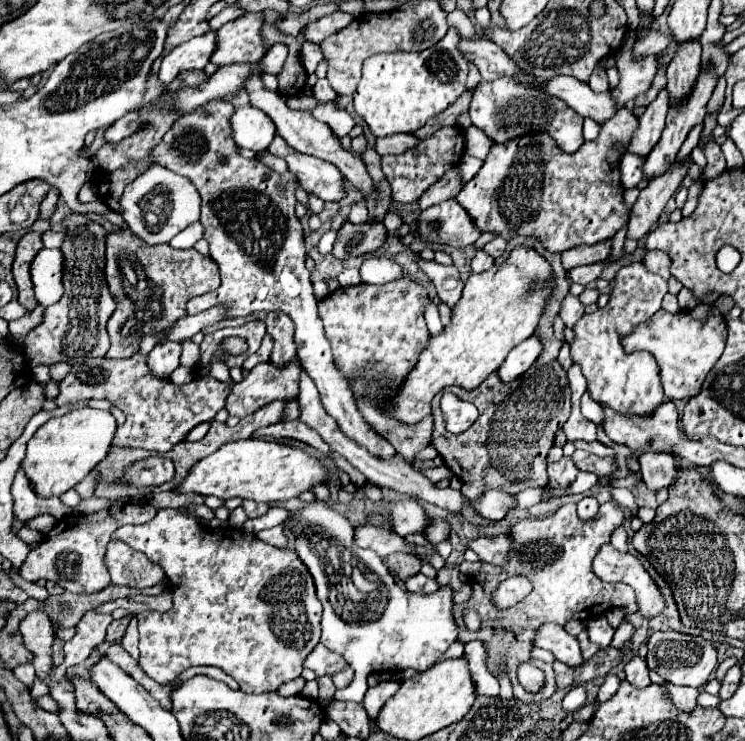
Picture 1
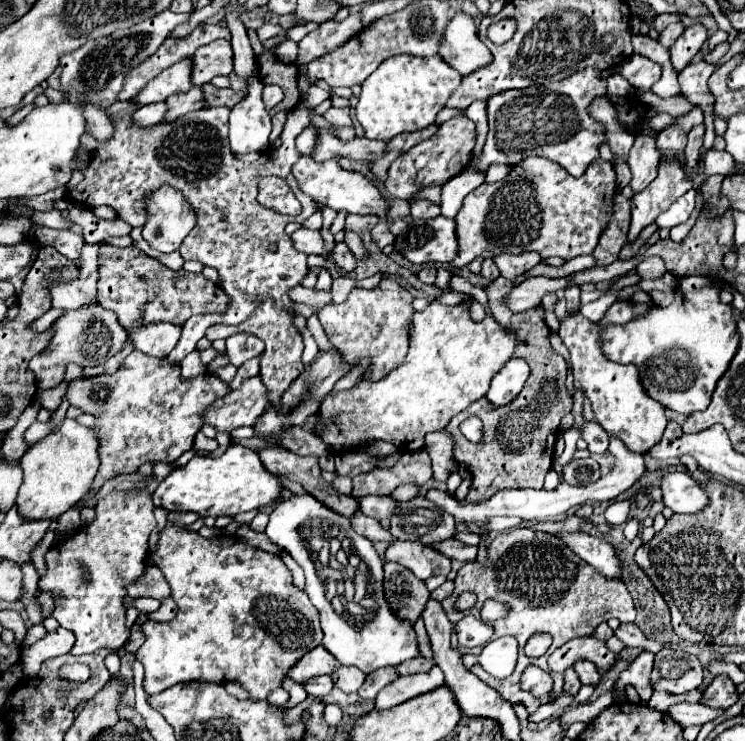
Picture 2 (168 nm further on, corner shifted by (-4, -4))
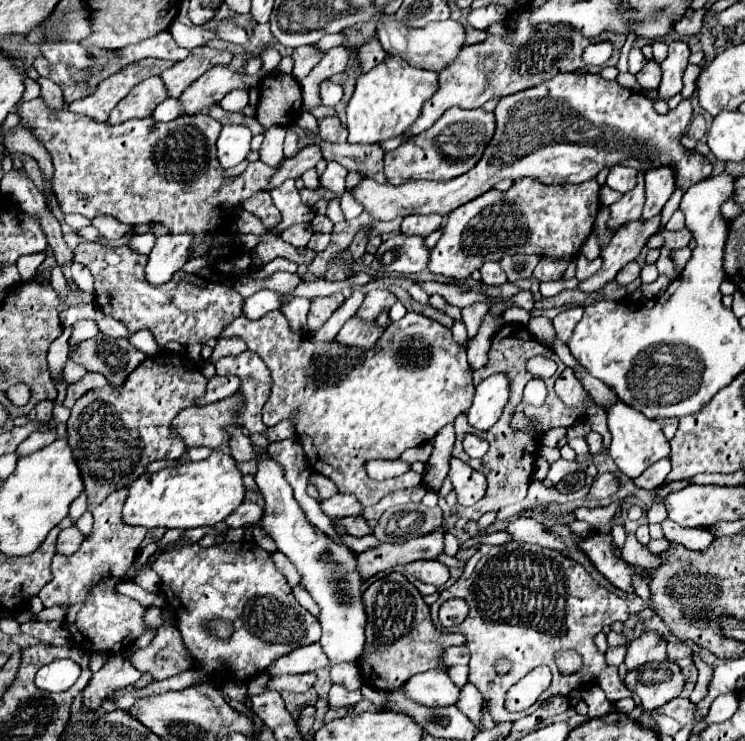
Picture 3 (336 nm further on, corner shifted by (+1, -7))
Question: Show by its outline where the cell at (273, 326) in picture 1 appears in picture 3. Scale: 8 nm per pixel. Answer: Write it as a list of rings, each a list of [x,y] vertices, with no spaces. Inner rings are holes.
[[[273,310],[261,320],[239,316],[221,332],[221,336],[243,338],[247,348],[257,352],[271,370],[273,392],[263,406],[263,424],[275,426],[281,420],[291,420],[309,468],[331,478],[341,494],[353,494],[363,506],[373,506],[385,494],[404,487],[416,487],[423,480],[423,475],[418,473],[406,473],[386,481],[371,480],[365,472],[369,460],[397,460],[407,448],[429,442],[447,422],[453,422],[459,414],[467,412],[475,396],[465,348],[453,340],[451,330],[415,312],[391,322],[377,344],[373,344],[373,350],[345,350],[337,340],[315,342],[309,334],[293,332],[281,310]],[[421,340],[429,348],[425,354],[421,354]]]

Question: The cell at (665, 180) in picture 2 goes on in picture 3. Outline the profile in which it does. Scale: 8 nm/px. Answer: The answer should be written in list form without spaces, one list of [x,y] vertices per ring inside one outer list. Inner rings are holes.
[[[655,216],[651,220],[635,220],[635,222],[629,222],[627,226],[623,226],[613,238],[611,242],[601,250],[601,260],[603,260],[603,266],[599,272],[595,272],[593,276],[589,276],[587,280],[579,282],[579,290],[581,292],[597,292],[601,288],[605,288],[605,284],[609,284],[617,272],[633,262],[641,248],[647,244],[649,236],[653,236],[659,228],[659,222],[661,222],[661,216]]]

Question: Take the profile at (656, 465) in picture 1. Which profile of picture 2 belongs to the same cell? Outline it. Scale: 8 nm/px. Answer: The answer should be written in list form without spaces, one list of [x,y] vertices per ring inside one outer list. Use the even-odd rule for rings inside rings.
[[[666,473],[660,479],[660,487],[664,493],[664,505],[674,513],[696,513],[708,503],[704,489],[700,489],[688,473]]]

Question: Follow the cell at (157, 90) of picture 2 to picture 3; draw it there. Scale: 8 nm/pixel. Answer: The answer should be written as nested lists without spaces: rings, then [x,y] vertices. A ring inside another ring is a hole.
[[[151,76],[139,82],[129,96],[125,96],[111,112],[107,124],[121,124],[131,118],[147,118],[155,106],[167,98],[167,88],[159,76]]]

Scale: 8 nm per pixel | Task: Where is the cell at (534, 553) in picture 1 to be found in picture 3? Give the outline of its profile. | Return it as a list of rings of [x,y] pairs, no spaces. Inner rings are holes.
[[[507,542],[503,546],[479,546],[477,552],[467,560],[461,578],[451,588],[445,588],[439,594],[439,600],[431,606],[431,618],[439,630],[443,630],[443,626],[437,618],[437,610],[445,600],[451,598],[463,598],[469,604],[469,614],[459,626],[445,630],[461,632],[467,638],[465,646],[471,650],[469,682],[477,686],[485,698],[489,698],[489,712],[495,720],[513,722],[525,714],[535,712],[545,700],[553,696],[569,696],[569,692],[581,684],[599,686],[611,702],[633,696],[623,686],[617,668],[605,662],[605,656],[593,642],[595,634],[601,632],[603,626],[613,624],[615,620],[625,620],[629,616],[627,604],[617,594],[599,586],[582,565],[569,562],[561,552],[521,542]],[[499,616],[519,618],[507,622],[499,630]],[[557,616],[561,616],[563,622],[557,620]],[[559,650],[577,650],[583,656],[583,668],[573,676],[559,674],[555,666],[555,652]],[[501,656],[509,658],[511,662],[511,672],[507,676],[499,676],[495,672],[495,660]],[[541,664],[547,664],[553,672],[551,686],[529,710],[507,712],[507,690]]]

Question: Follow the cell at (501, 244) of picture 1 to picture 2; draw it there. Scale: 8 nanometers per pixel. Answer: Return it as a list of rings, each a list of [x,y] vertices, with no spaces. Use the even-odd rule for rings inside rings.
[[[502,253],[502,255],[494,257],[494,263],[498,265],[502,277],[506,277],[506,279],[516,279],[516,277],[524,275],[540,261],[542,261],[542,257],[538,253],[520,253],[520,255]]]

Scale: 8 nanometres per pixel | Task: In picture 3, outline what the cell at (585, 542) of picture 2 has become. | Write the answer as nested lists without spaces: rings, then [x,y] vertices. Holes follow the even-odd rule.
[[[517,516],[511,518],[503,530],[511,536],[511,540],[515,542],[529,542],[529,544],[539,544],[551,550],[563,550],[563,540],[557,538],[555,534],[547,532],[539,522],[535,522],[533,518],[525,518],[525,516]]]

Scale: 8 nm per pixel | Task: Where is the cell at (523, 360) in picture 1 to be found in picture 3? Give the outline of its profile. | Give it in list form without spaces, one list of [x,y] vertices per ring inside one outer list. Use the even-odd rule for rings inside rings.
[[[493,374],[477,386],[467,420],[477,432],[487,432],[501,416],[509,400],[509,380],[505,374]]]

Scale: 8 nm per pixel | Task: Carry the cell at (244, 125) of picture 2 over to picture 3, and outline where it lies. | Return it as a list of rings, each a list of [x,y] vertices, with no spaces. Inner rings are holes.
[[[223,126],[217,138],[217,158],[221,168],[233,168],[249,154],[251,132],[245,126]]]

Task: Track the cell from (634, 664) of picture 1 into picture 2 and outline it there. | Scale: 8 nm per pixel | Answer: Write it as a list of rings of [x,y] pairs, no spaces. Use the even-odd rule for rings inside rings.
[[[640,653],[618,677],[618,681],[614,683],[616,689],[624,689],[626,685],[634,685],[634,689],[638,691],[642,703],[650,701],[652,695],[652,685],[650,685],[650,673],[652,673],[652,661],[654,661],[654,653]]]

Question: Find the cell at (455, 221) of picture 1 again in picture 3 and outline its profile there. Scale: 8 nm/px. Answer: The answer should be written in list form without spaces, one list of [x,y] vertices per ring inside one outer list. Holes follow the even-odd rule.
[[[393,234],[375,252],[371,270],[387,274],[415,274],[423,272],[429,262],[429,250],[423,238],[413,238],[405,234]]]

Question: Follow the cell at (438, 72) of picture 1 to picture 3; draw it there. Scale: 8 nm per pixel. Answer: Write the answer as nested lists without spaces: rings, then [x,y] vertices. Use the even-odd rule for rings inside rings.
[[[391,56],[389,62],[381,62],[369,72],[361,74],[355,84],[355,92],[347,104],[347,142],[377,144],[387,138],[401,136],[421,114],[421,106],[437,90],[437,72],[421,70],[407,64],[403,58]]]

